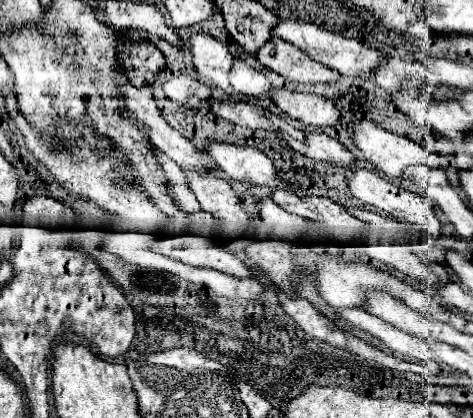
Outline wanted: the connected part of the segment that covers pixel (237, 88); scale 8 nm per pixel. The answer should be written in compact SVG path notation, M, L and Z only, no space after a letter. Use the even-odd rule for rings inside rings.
M236 58L230 70L230 84L234 86L234 92L244 94L246 98L266 98L268 90L272 88L270 78L276 76L270 68L252 68L244 60Z

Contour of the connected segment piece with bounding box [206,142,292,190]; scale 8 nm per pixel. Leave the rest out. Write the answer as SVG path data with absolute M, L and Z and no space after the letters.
M208 142L208 156L222 168L232 180L250 182L250 184L266 184L270 188L292 188L290 184L276 178L276 170L272 160L252 146L238 146L226 142Z

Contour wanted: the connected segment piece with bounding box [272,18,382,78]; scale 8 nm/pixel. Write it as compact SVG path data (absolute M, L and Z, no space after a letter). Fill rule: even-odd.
M278 18L276 28L272 28L272 34L278 38L284 38L292 42L294 46L302 48L308 56L312 56L316 62L326 64L328 68L338 70L342 76L358 76L358 78L370 78L370 70L382 60L382 56L376 50L366 48L354 38L346 38L342 34L330 32L320 28L316 22L302 22L302 20L292 20L292 18Z

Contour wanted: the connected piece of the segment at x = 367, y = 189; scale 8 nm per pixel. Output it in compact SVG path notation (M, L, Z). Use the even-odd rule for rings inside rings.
M358 168L354 172L346 172L346 184L352 196L362 204L384 210L396 220L422 224L430 218L430 214L434 214L428 200L390 184L380 174L374 174L370 170Z

